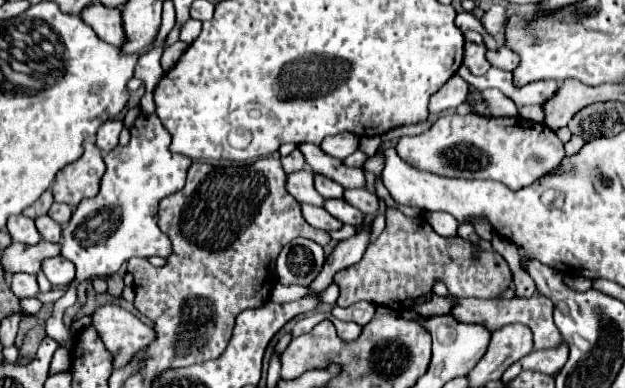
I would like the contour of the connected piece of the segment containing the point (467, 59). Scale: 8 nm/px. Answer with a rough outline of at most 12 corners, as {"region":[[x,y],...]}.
{"region":[[465,43],[463,64],[475,76],[490,68],[485,44]]}

